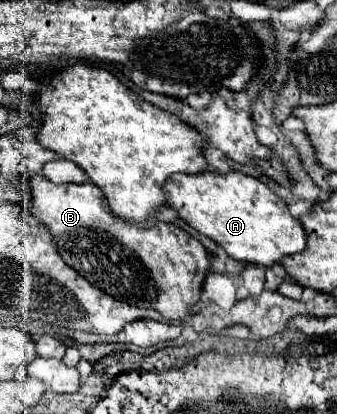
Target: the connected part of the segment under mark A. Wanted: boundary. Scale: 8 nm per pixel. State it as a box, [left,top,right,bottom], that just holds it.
[164,171,306,267]

